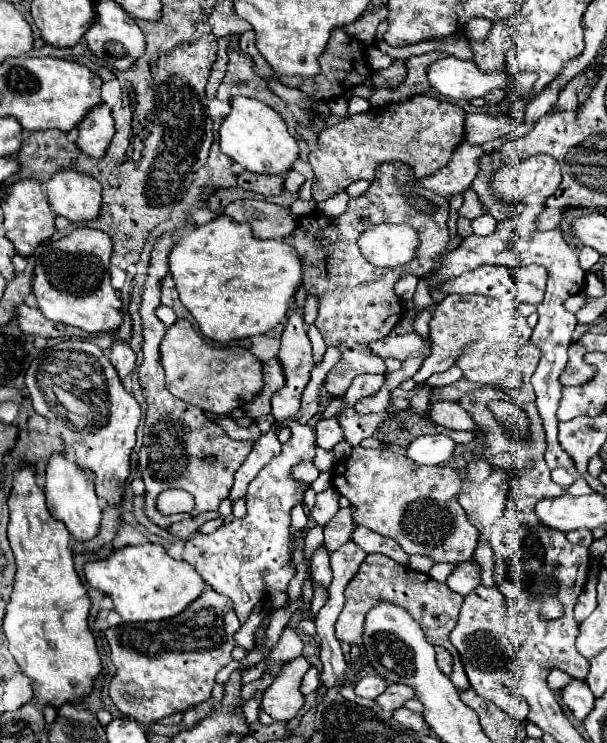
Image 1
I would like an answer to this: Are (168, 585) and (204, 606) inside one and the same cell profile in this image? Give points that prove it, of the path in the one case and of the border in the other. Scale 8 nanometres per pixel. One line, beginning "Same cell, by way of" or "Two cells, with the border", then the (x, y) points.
Two cells, with the border (124, 623), (164, 621), (176, 617), (179, 613), (185, 611), (185, 609), (187, 609), (189, 605), (192, 605), (193, 601), (196, 601), (209, 587)

